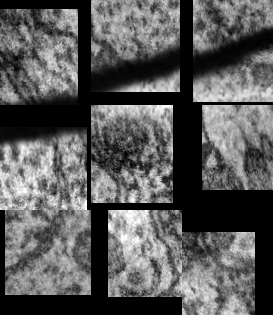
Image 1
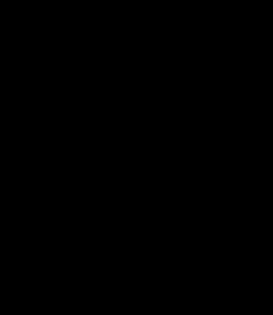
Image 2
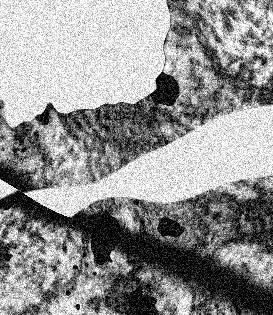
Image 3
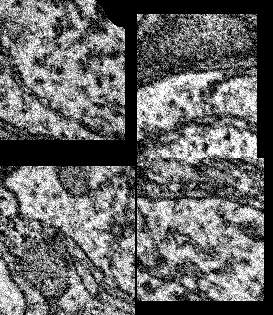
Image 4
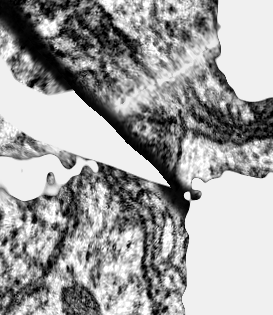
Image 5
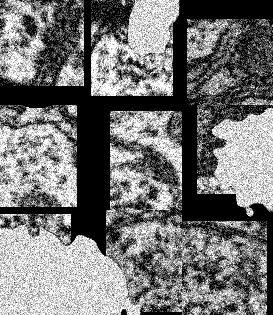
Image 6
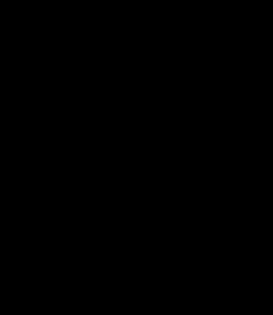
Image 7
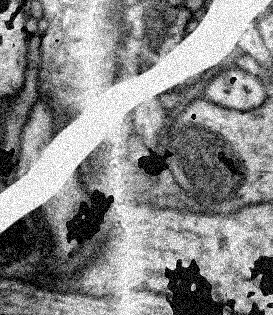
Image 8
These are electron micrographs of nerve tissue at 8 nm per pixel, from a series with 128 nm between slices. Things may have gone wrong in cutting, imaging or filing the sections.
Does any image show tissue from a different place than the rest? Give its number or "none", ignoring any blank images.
8

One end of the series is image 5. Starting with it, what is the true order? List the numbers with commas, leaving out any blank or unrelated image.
5, 1, 6, 3, 4

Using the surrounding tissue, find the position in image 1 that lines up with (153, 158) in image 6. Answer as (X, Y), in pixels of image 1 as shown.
(62, 230)

